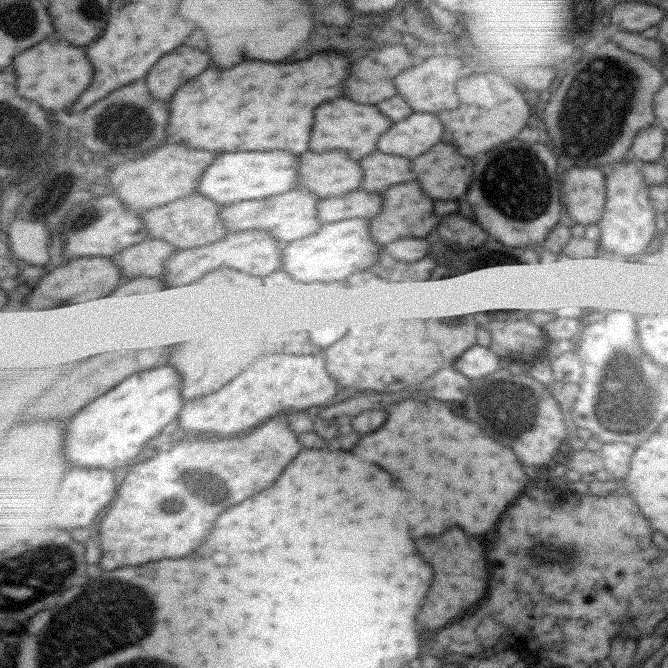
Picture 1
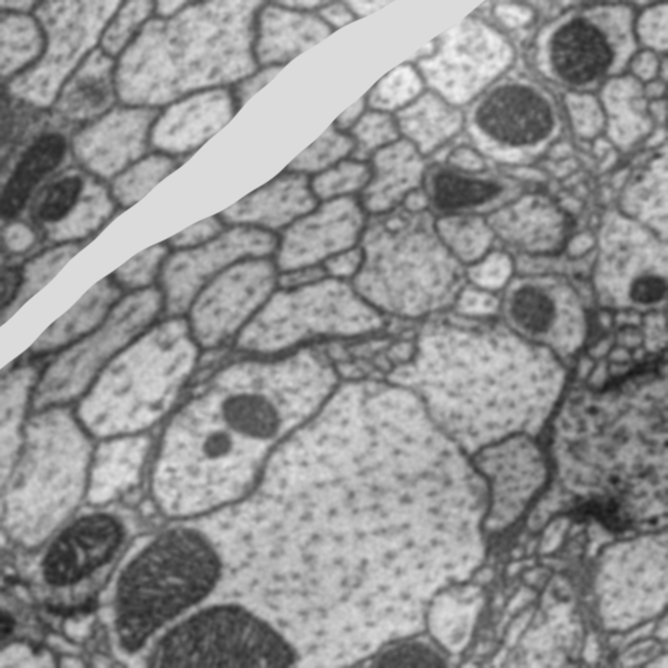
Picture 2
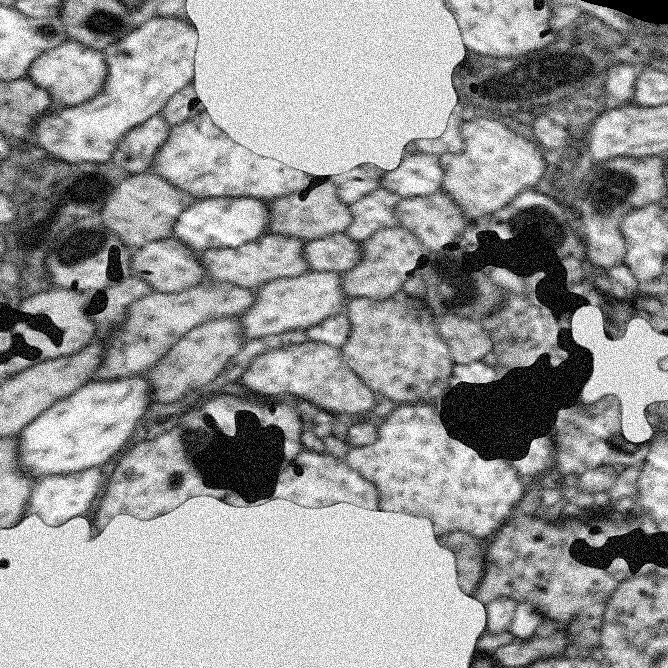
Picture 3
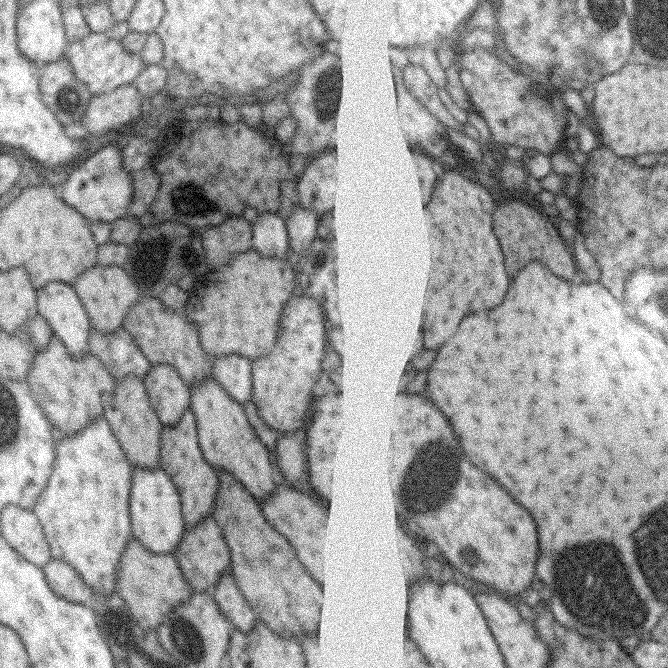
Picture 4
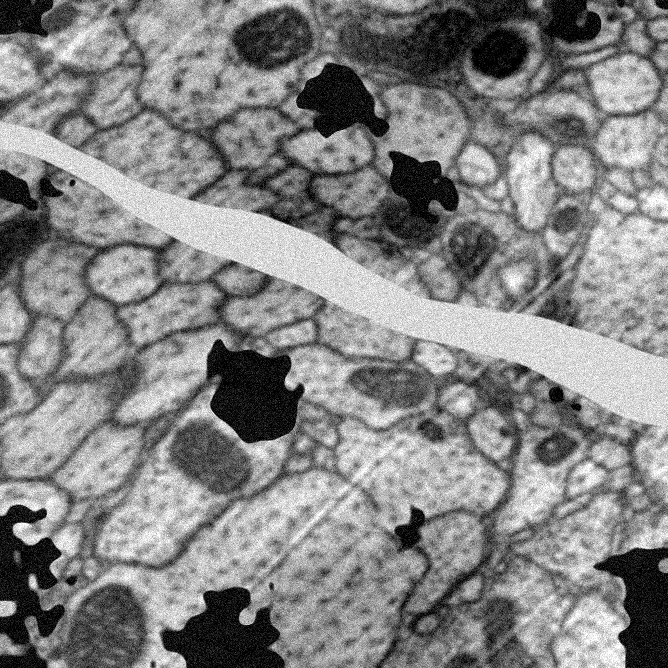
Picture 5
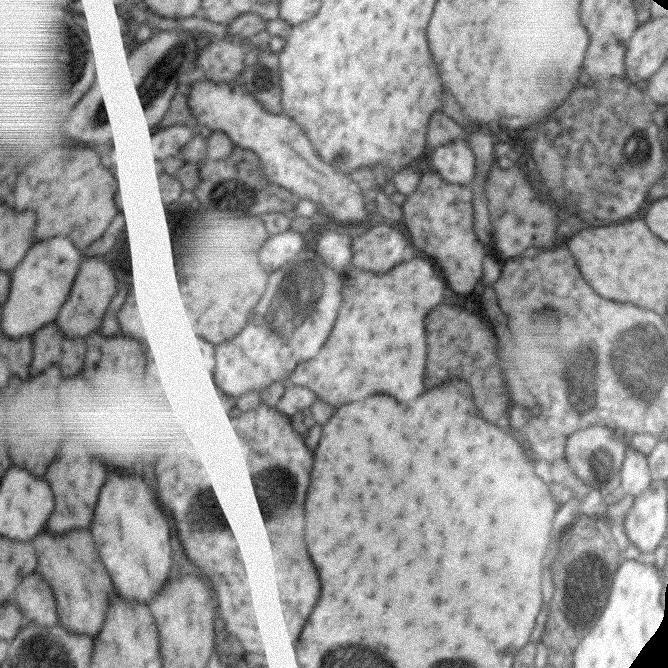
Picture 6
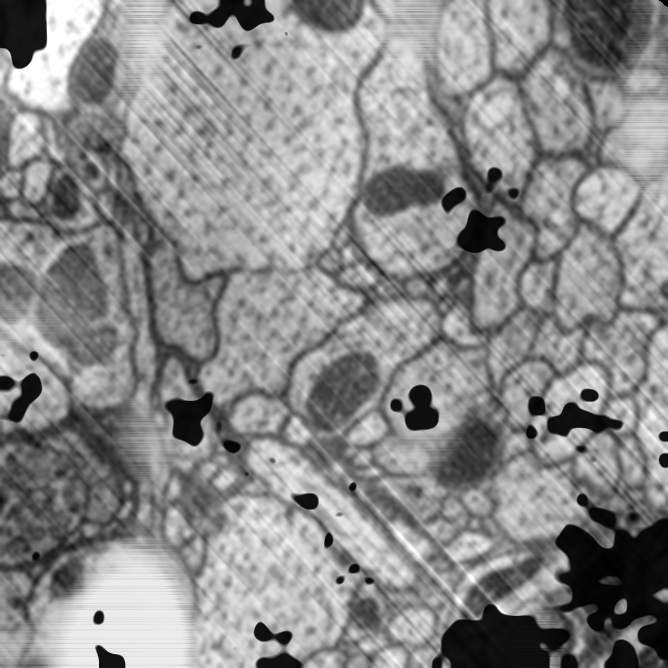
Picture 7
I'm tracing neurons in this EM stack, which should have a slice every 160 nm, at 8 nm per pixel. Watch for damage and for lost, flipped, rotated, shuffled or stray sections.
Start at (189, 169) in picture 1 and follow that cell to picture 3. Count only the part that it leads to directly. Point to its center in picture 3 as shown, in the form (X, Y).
(145, 208)

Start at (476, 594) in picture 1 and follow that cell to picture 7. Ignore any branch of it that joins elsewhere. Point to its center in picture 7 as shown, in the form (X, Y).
(181, 315)

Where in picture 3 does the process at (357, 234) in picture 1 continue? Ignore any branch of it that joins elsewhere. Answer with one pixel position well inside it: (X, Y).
(294, 304)

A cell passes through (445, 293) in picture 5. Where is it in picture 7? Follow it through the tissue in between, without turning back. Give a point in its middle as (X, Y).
(392, 456)

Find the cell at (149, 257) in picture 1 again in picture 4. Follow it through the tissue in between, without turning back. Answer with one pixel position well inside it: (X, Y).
(239, 610)

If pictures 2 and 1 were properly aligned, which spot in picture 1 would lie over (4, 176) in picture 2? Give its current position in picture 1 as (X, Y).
(13, 191)

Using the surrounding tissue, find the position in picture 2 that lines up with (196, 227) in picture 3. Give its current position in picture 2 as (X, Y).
(144, 151)

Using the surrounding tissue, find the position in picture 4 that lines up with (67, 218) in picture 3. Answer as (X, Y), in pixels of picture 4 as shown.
(154, 635)

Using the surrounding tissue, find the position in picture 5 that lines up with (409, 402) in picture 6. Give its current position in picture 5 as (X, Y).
(372, 535)

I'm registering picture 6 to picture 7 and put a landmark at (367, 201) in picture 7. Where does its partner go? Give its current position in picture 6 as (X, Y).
(289, 484)

